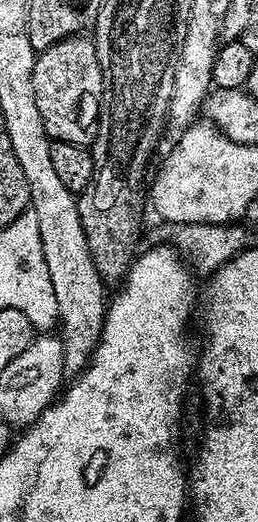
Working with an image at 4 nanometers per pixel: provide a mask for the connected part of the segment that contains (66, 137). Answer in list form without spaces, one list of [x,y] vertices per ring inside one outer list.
[[[84,34],[51,45],[40,52],[33,61],[33,88],[35,105],[39,105],[39,117],[43,117],[45,132],[50,140],[58,143],[74,143],[86,147],[85,139],[93,131],[85,131],[93,123],[93,111],[97,111],[97,83],[101,83],[101,67],[97,45]]]

